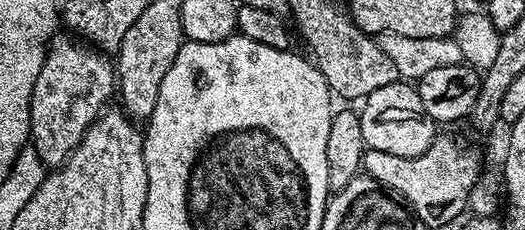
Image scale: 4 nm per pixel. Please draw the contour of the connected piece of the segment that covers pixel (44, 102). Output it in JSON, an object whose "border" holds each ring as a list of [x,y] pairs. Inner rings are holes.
{"border":[[[73,36],[50,38],[45,51],[43,68],[39,68],[39,80],[31,92],[29,105],[29,136],[31,146],[41,157],[46,168],[62,166],[71,152],[83,140],[87,128],[110,105],[109,97],[115,94],[115,66],[106,55],[96,48],[90,48],[84,41]]]}

